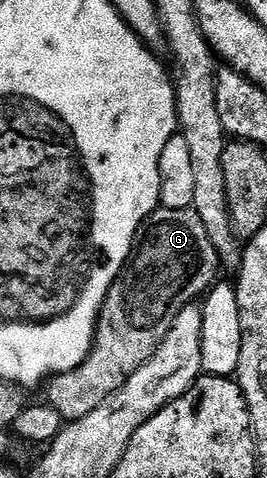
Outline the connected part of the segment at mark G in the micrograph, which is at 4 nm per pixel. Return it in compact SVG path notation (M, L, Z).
M158 207L157 211L149 215L137 233L133 251L125 261L125 267L113 279L105 301L101 303L101 312L97 315L97 327L89 352L76 368L69 372L60 372L58 376L51 376L47 381L49 389L46 390L44 399L61 415L62 421L78 420L89 414L112 392L117 392L119 386L127 378L131 378L135 370L139 370L139 366L146 364L155 354L169 323L177 317L177 313L185 305L194 303L218 279L217 268L219 269L217 252L211 246L211 238L207 238L207 230L203 230L199 214L192 208L171 210Z

